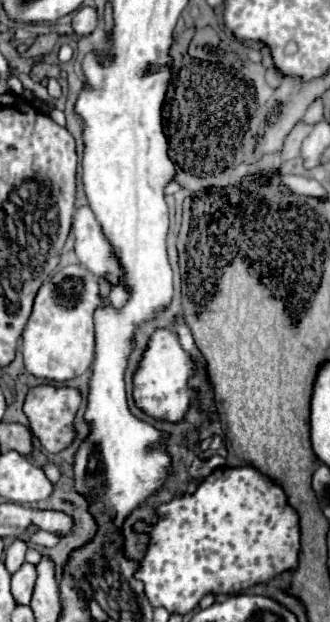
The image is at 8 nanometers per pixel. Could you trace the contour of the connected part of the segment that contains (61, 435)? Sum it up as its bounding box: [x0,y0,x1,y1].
[24,385,82,453]

